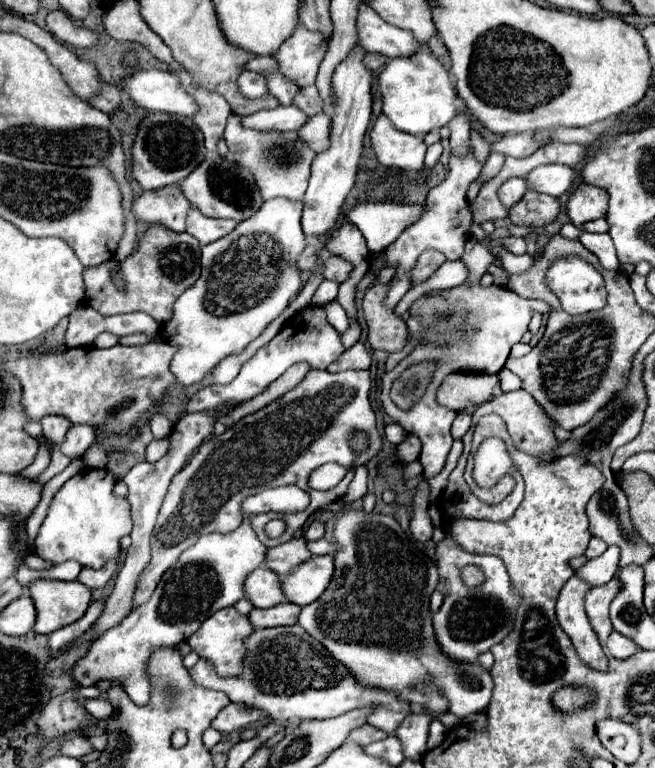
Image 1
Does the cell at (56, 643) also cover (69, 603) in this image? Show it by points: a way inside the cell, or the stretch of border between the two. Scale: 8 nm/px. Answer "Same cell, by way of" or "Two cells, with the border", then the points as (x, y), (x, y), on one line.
Two cells, with the border (49, 635), (79, 620), (86, 613), (91, 601)

